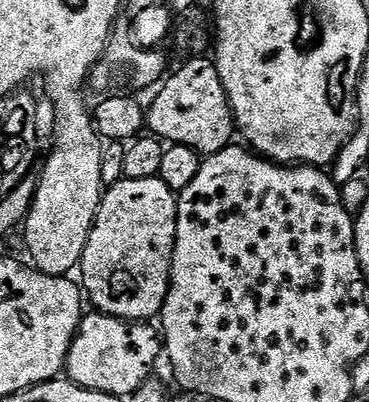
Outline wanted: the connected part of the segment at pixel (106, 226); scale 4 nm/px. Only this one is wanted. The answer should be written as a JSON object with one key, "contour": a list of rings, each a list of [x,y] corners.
{"contour":[[[159,177],[118,180],[110,191],[108,188],[102,194],[97,220],[79,264],[80,282],[88,302],[90,299],[100,314],[130,321],[153,321],[160,316],[169,292],[169,272],[173,269],[173,250],[177,244],[177,195]]]}

